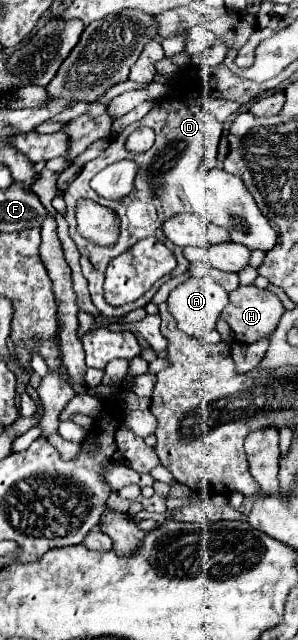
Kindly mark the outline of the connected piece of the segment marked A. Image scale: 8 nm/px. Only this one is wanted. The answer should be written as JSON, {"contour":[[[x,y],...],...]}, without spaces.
{"contour":[[[189,272],[189,278],[179,284],[171,294],[169,294],[169,310],[173,314],[173,318],[177,320],[177,326],[189,334],[189,336],[197,336],[197,338],[203,338],[207,332],[215,330],[215,324],[223,312],[223,308],[227,306],[229,298],[227,298],[227,292],[209,276],[203,276],[203,278],[197,278]]]}

